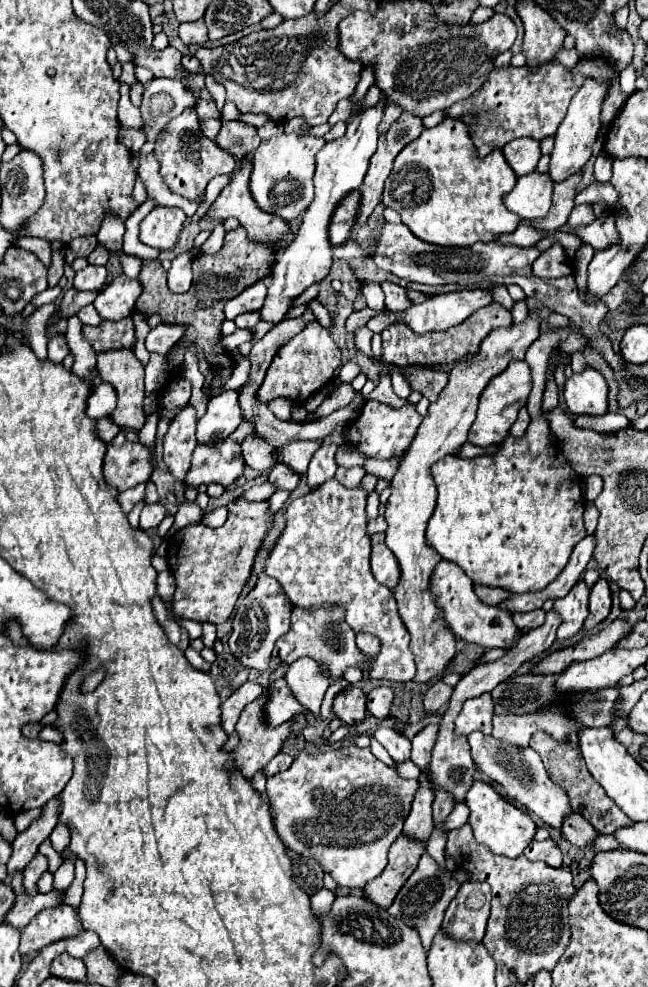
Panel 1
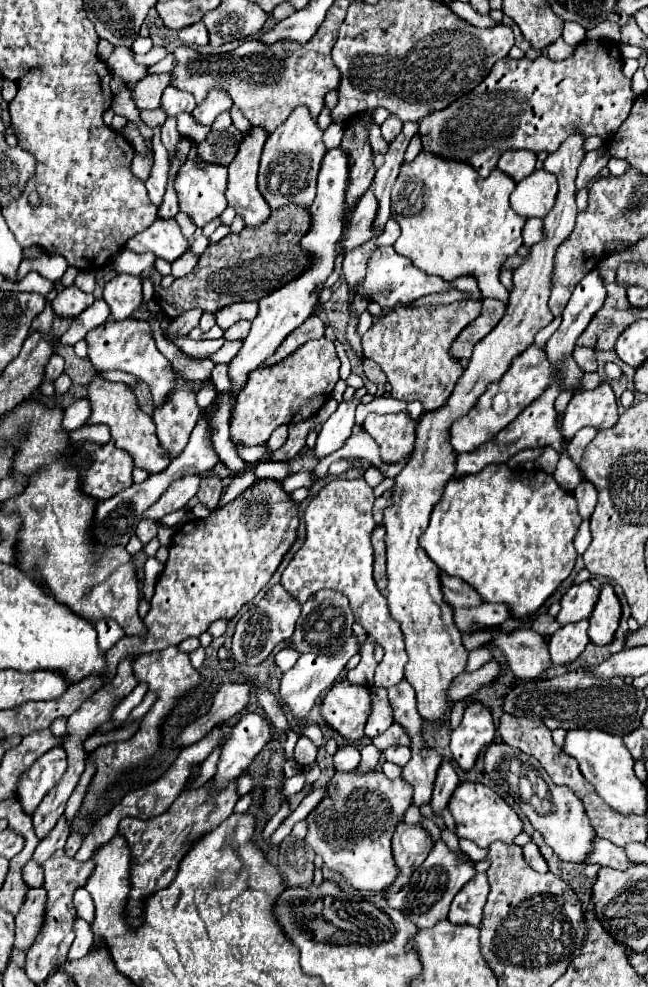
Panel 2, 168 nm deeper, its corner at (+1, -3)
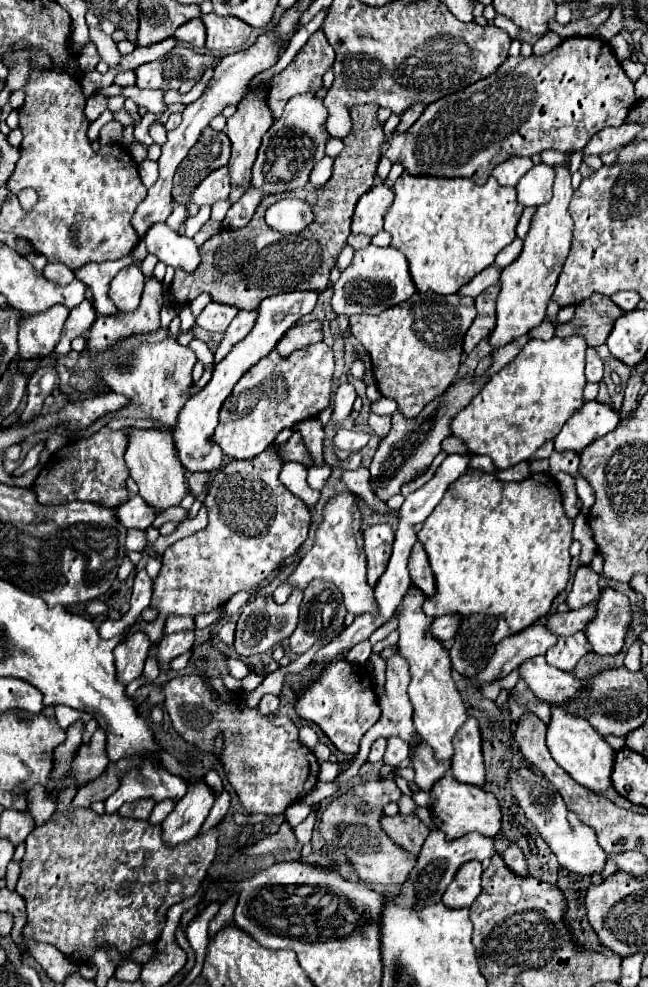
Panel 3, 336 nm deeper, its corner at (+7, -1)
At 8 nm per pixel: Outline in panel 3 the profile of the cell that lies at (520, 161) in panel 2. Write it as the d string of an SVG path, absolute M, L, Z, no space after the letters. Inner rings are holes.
M510 158L504 164L498 164L492 172L492 176L498 180L500 186L516 186L518 180L532 168L530 158Z

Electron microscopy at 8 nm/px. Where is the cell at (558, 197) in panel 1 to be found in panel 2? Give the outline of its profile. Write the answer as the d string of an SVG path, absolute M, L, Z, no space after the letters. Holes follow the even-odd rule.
M598 148L586 154L586 158L582 160L580 168L578 168L578 178L576 178L576 192L580 192L582 188L588 186L590 178L594 178L610 160L610 154L606 152L606 148Z

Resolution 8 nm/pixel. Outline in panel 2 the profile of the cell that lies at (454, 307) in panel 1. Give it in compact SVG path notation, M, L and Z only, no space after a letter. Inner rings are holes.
M462 300L446 306L422 306L422 308L398 308L376 322L364 336L364 356L372 358L392 384L392 398L412 402L420 400L426 410L440 408L456 380L462 374L462 366L448 354L452 340L480 316L482 304L476 300Z

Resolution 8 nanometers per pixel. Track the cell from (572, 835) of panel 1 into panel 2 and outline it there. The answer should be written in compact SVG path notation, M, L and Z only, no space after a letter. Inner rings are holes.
M594 838L594 850L590 852L590 858L586 858L590 864L600 864L600 866L610 866L616 870L626 870L630 866L630 860L624 854L624 848L614 846L610 840L604 838Z

